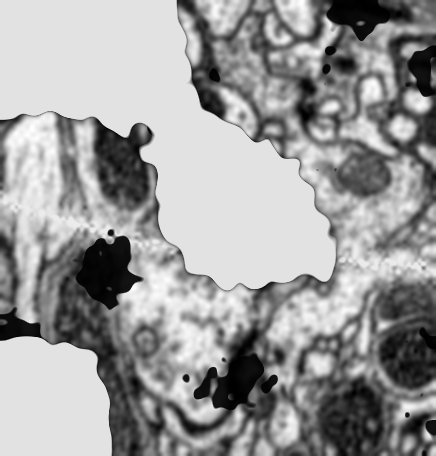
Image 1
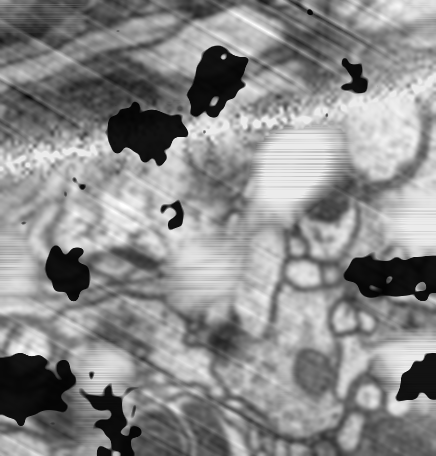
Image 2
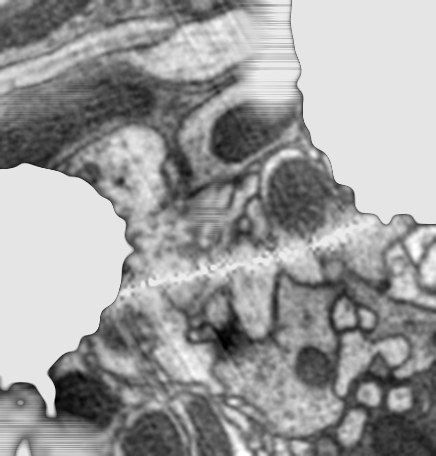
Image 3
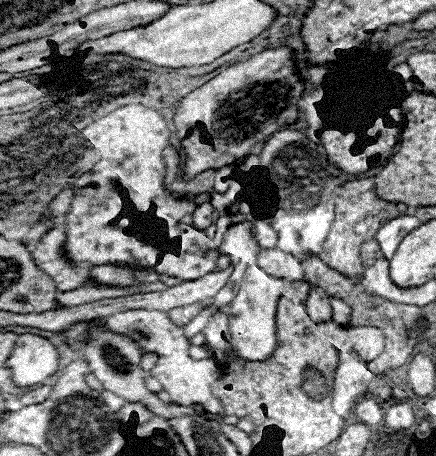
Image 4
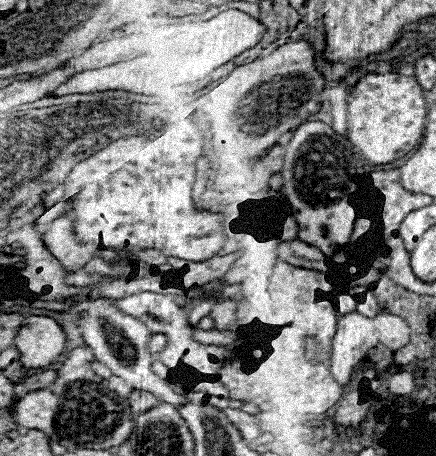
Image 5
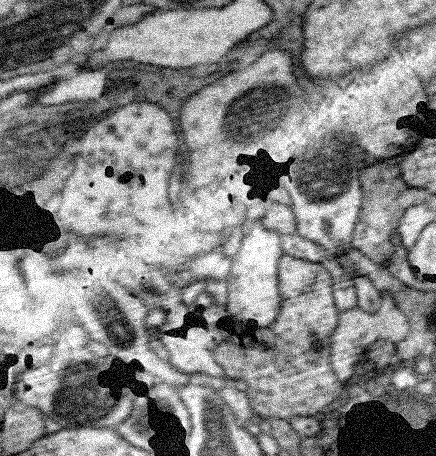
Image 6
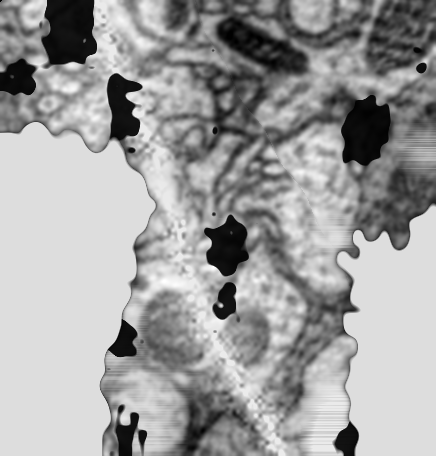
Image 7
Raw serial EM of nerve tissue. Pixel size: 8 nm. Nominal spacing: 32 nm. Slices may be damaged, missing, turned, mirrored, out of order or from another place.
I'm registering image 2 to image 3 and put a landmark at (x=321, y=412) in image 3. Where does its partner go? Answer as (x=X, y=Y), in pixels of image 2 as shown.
(x=320, y=414)

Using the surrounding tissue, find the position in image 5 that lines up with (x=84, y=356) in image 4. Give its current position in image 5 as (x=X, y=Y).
(x=89, y=340)

